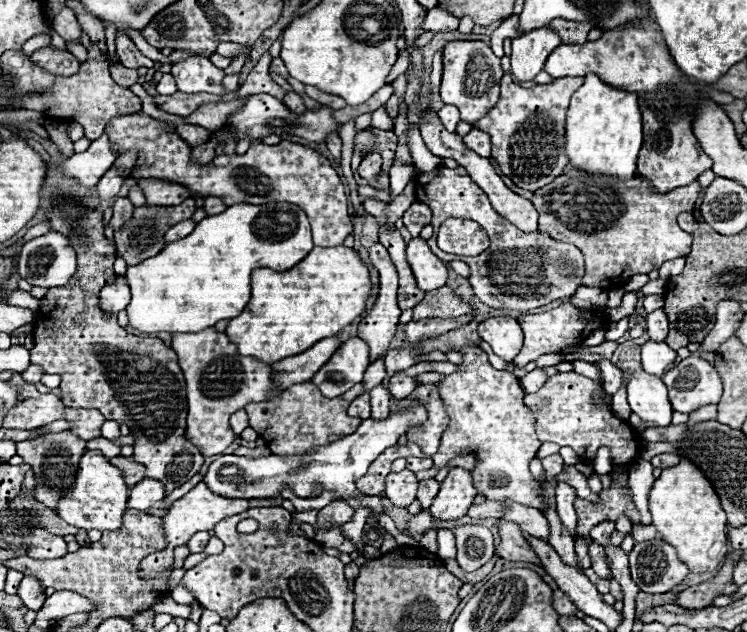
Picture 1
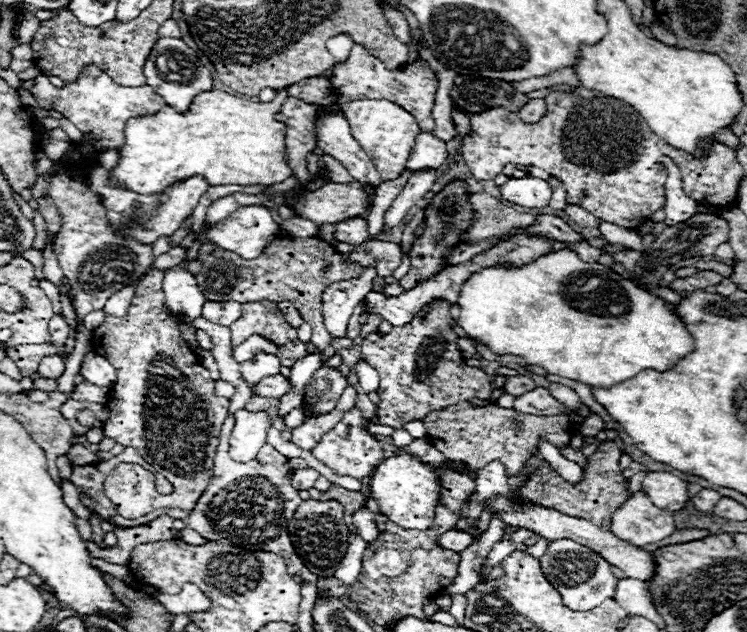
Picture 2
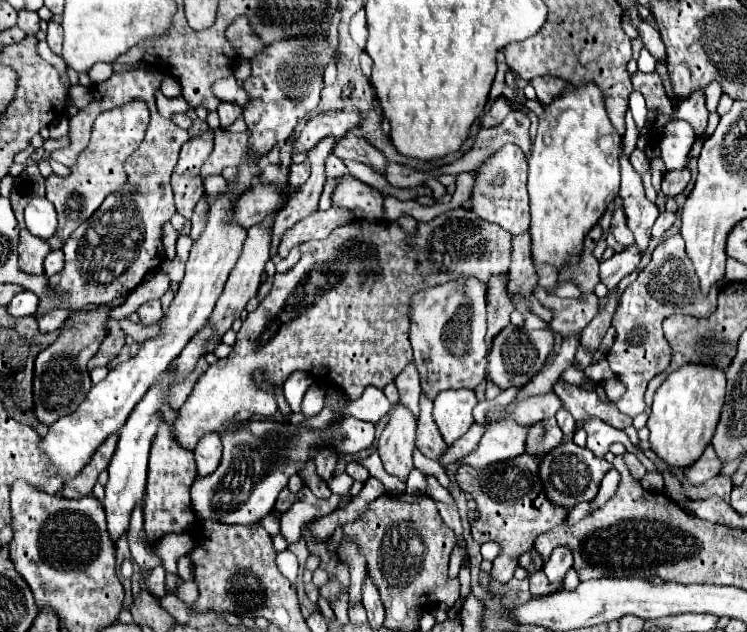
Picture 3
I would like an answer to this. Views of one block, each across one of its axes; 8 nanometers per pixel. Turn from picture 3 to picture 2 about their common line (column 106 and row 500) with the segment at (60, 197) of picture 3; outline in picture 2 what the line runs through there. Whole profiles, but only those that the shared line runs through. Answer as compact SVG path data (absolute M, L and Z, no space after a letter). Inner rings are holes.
M148 272L136 286L132 306L126 316L106 316L104 322L92 330L92 352L108 358L116 368L116 382L108 394L110 418L104 422L104 434L122 446L132 446L138 454L170 480L174 492L166 496L166 508L192 510L196 498L206 490L212 474L212 458L216 454L220 428L226 420L230 400L214 394L214 380L210 372L198 364L196 354L182 340L176 322L164 312L164 292L162 292L164 272Z

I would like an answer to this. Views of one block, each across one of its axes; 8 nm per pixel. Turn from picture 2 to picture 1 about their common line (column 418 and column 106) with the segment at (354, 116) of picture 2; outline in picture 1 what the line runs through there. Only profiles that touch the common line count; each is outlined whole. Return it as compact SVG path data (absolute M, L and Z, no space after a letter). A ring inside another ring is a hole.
M142 112L138 114L128 114L128 116L118 116L112 118L112 122L106 126L106 134L112 140L112 146L116 150L128 152L132 148L138 150L138 168L134 170L132 178L140 180L140 178L158 178L158 180L168 180L168 182L178 182L188 186L196 196L208 198L208 196L218 196L222 198L222 202L226 206L234 206L234 204L268 204L268 202L290 202L300 206L312 226L312 234L314 234L314 244L316 246L340 246L352 232L352 222L348 216L348 200L344 194L344 186L340 182L338 172L330 166L330 160L322 154L318 154L312 148L300 146L300 144L292 144L292 142L280 142L276 146L268 146L268 144L252 144L250 150L244 156L216 156L214 162L210 166L196 166L190 162L190 146L176 134L176 132L164 132L164 122L162 120L154 120Z

